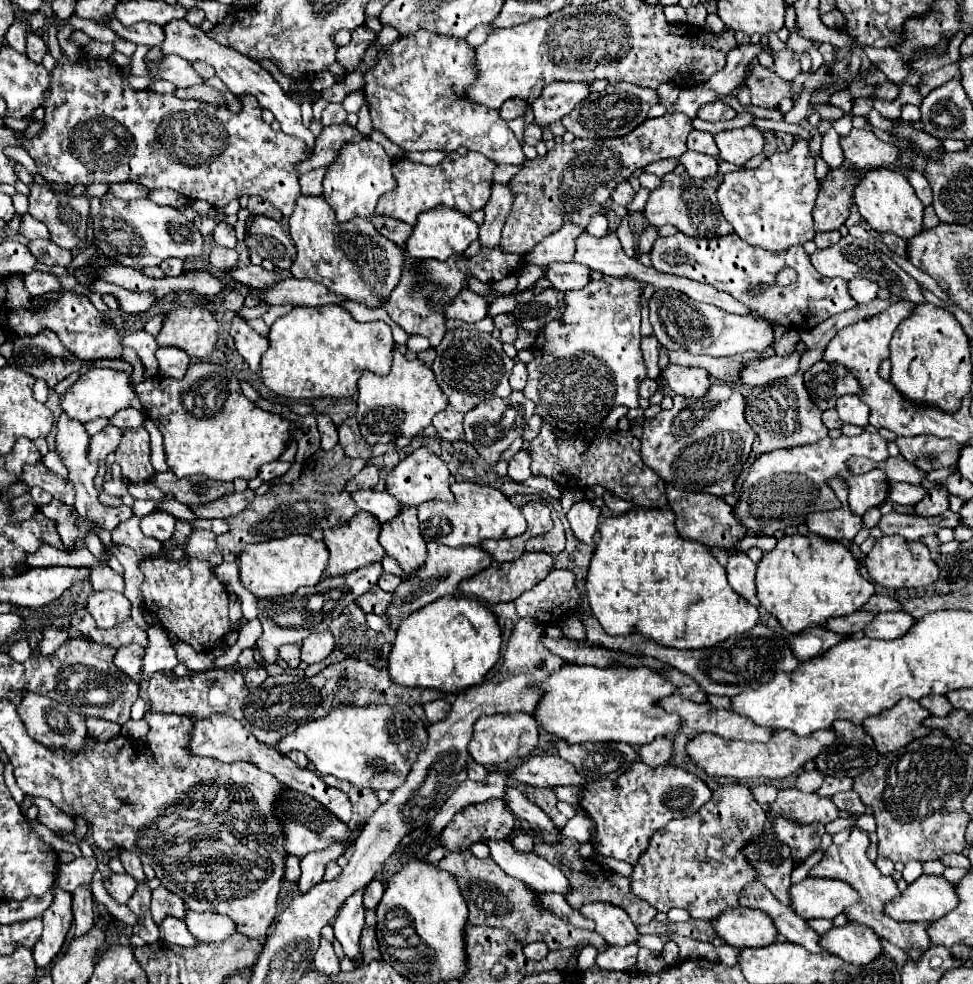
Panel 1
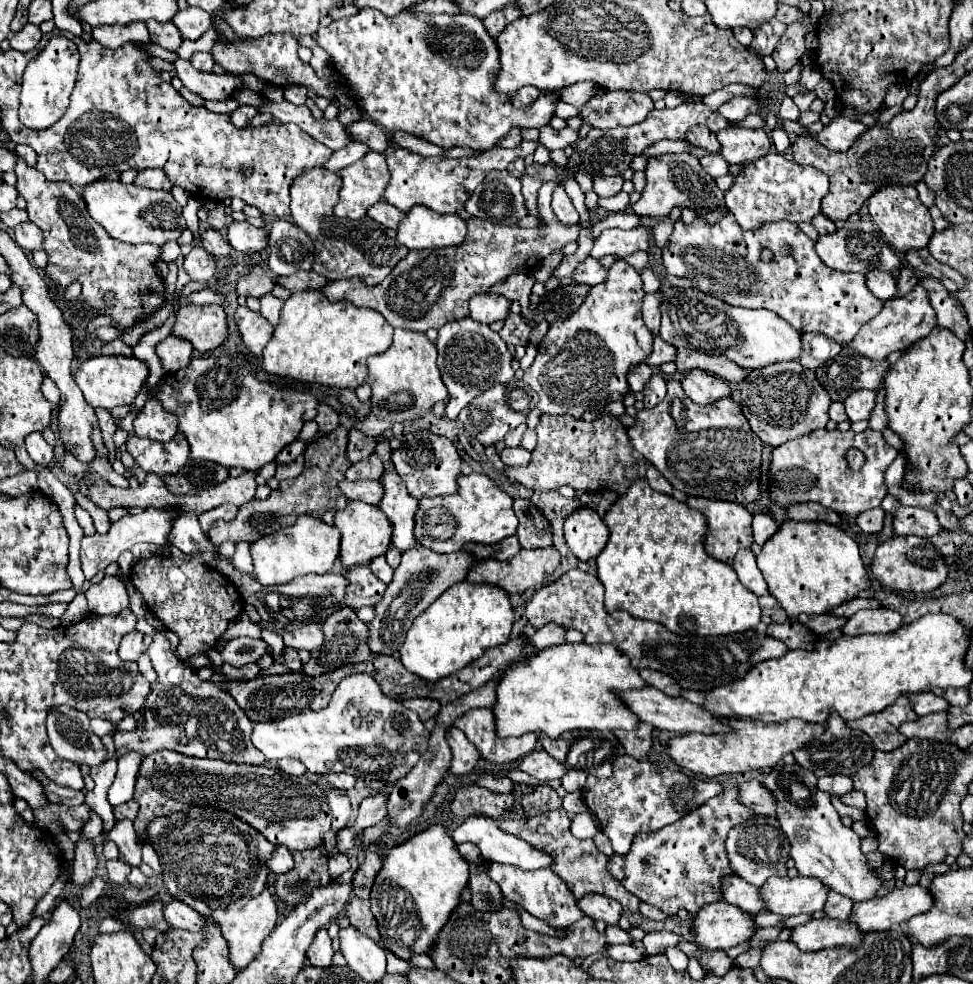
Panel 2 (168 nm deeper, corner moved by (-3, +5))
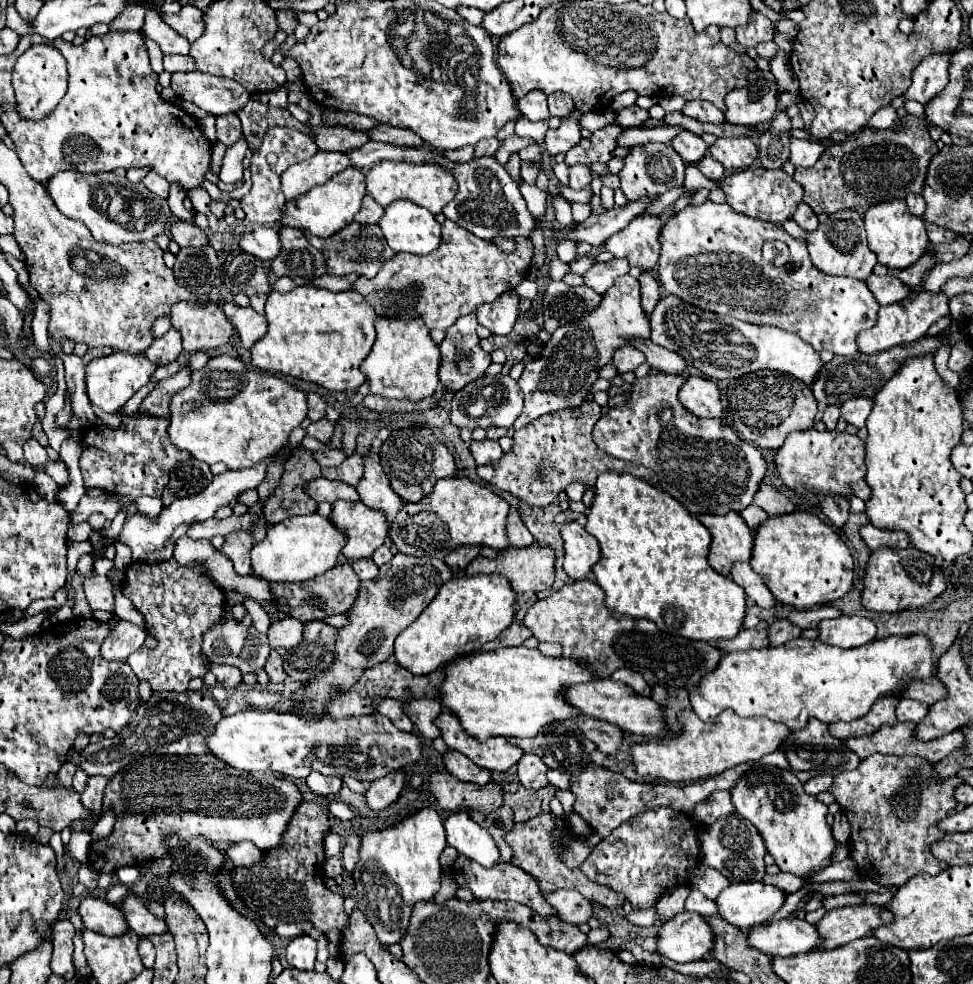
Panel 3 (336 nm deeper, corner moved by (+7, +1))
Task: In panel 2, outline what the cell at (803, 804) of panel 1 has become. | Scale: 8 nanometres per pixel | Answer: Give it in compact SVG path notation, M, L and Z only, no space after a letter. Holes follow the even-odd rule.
M758 779L740 783L740 799L754 813L774 815L774 795L770 795L770 791L766 791Z

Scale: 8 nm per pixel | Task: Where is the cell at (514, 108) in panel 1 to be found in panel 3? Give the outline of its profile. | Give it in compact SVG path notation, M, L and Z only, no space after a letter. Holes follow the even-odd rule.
M532 91L528 95L524 95L518 101L518 109L522 111L522 115L530 121L540 121L540 119L550 119L548 113L548 105L546 105L546 95L540 91Z

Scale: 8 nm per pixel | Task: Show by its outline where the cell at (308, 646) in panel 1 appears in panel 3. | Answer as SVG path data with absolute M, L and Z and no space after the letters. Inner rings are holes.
M284 617L276 623L270 625L268 629L268 641L272 649L292 649L296 643L300 643L302 639L302 629L304 625L292 617Z

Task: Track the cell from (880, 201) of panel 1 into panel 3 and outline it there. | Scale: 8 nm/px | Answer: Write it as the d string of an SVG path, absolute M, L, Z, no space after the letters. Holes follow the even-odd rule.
M888 201L870 207L864 213L864 223L866 223L870 251L876 253L878 263L886 265L888 269L906 269L926 253L928 235L926 235L924 221L910 215L904 201Z

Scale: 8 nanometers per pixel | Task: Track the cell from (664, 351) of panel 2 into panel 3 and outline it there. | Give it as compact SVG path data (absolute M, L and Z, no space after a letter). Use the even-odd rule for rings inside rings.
M630 345L616 349L616 355L612 355L612 365L616 367L616 371L620 375L626 371L634 371L640 363L644 363L644 353L640 353L638 349L634 349Z

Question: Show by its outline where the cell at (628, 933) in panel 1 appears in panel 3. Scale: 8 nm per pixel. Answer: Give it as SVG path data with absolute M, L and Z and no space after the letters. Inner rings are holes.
M570 889L552 891L552 893L542 891L542 895L556 909L556 915L566 923L580 925L592 917L592 903L584 899L578 891L570 891Z

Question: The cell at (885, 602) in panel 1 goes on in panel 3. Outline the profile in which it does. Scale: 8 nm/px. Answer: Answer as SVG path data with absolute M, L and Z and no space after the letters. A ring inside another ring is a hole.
M816 607L816 609L808 609L808 611L792 611L788 615L788 621L796 623L796 627L800 627L800 629L814 629L820 621L832 619L838 615L840 615L840 611L834 607Z

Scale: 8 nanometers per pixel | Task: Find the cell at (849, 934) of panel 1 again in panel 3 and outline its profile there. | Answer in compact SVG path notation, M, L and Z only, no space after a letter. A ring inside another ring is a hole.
M788 917L752 927L746 933L746 943L752 949L772 957L790 957L812 951L816 945L820 945L820 937L814 925L798 917Z

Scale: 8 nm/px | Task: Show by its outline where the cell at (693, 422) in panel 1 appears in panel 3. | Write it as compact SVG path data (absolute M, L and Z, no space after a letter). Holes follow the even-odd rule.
M660 371L636 379L630 399L612 407L594 425L594 443L616 459L652 469L660 479L660 487L694 515L740 513L752 503L752 495L764 479L766 461L754 445L742 441L720 419L700 419L686 411L678 401L682 383L684 377Z

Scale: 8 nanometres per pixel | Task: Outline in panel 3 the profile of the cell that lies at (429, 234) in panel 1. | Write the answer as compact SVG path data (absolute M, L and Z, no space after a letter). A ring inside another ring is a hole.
M404 199L390 203L384 209L380 229L396 253L406 251L414 255L428 255L442 241L440 223L434 215L428 209L416 207Z

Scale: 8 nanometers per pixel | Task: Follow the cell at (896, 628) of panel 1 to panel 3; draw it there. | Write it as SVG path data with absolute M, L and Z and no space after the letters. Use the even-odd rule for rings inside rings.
M840 615L836 619L826 619L818 623L818 637L822 643L836 647L860 647L876 637L876 625L866 617Z

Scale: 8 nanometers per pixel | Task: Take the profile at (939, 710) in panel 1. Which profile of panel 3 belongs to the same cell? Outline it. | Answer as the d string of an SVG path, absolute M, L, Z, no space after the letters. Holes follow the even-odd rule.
M900 699L898 707L896 707L896 717L898 721L912 721L912 723L920 723L928 713L928 705L920 703L920 701L912 701L912 699Z

